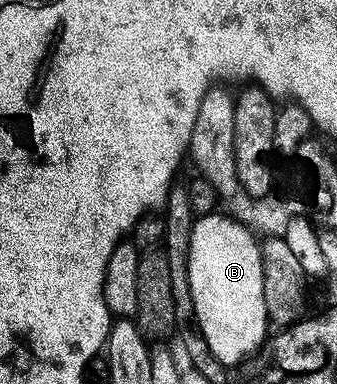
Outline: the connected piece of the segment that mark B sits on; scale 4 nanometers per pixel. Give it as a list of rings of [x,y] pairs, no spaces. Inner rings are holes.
[[[222,212],[198,217],[191,232],[189,249],[189,283],[195,316],[211,352],[226,368],[237,368],[250,356],[256,355],[266,341],[265,326],[270,325],[267,308],[263,304],[263,256],[258,235],[243,223]]]

